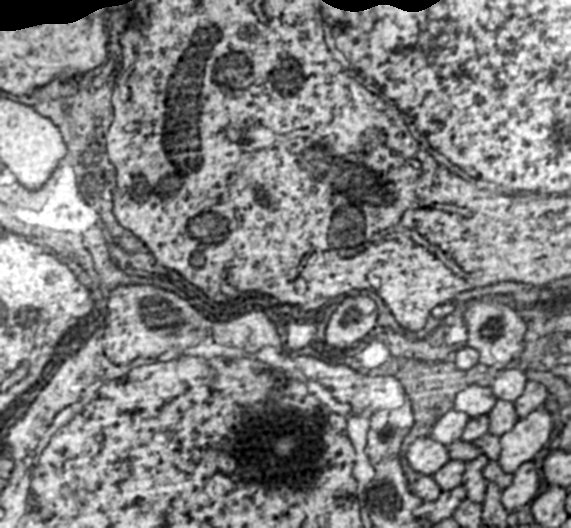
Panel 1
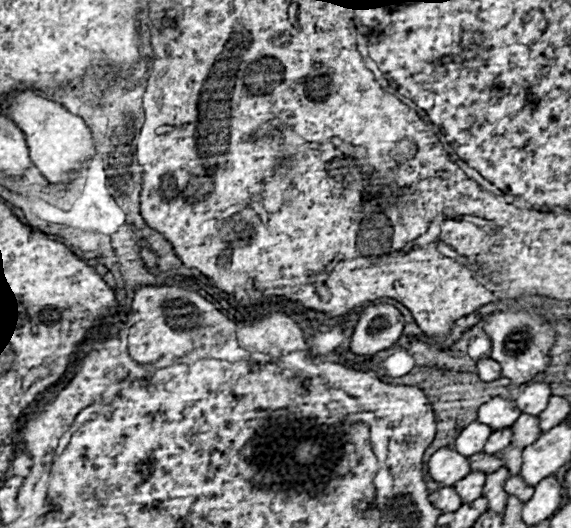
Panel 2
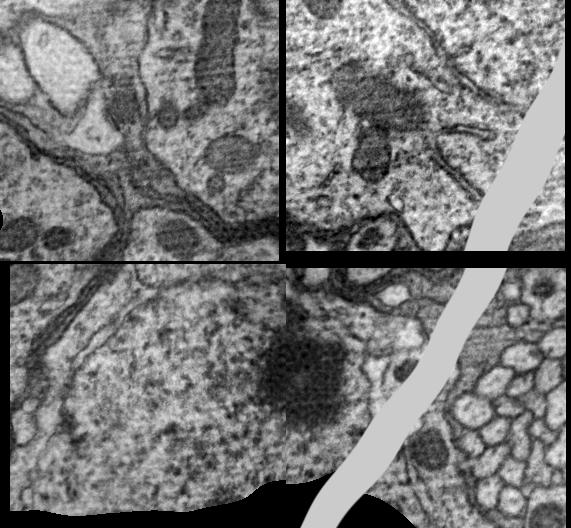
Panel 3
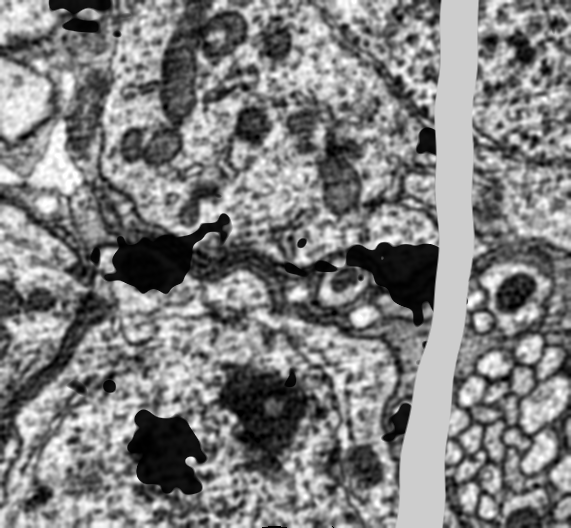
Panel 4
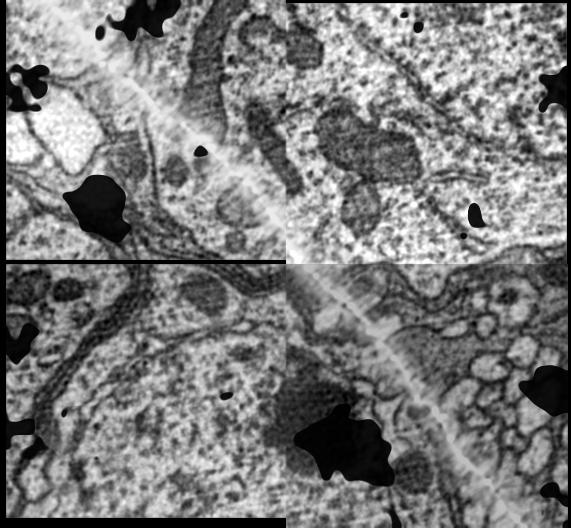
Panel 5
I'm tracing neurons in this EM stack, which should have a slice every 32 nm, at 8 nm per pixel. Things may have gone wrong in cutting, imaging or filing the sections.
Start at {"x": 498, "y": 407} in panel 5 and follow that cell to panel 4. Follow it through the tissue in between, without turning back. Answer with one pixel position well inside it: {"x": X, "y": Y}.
{"x": 510, "y": 405}

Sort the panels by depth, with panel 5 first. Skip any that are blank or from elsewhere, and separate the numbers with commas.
5, 3, 1, 2, 4

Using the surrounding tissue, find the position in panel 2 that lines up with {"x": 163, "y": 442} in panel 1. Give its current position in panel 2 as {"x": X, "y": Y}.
{"x": 184, "y": 445}

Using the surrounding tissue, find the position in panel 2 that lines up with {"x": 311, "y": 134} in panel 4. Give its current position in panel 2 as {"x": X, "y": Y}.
{"x": 346, "y": 179}

